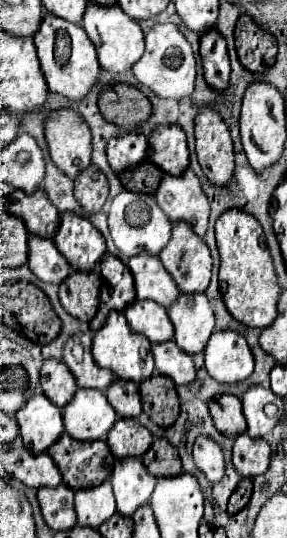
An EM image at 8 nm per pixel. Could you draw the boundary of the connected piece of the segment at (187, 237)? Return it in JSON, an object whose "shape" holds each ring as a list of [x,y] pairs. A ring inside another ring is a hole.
{"shape":[[[173,226],[171,242],[159,254],[165,270],[183,294],[201,294],[211,280],[211,254],[189,226]]]}

